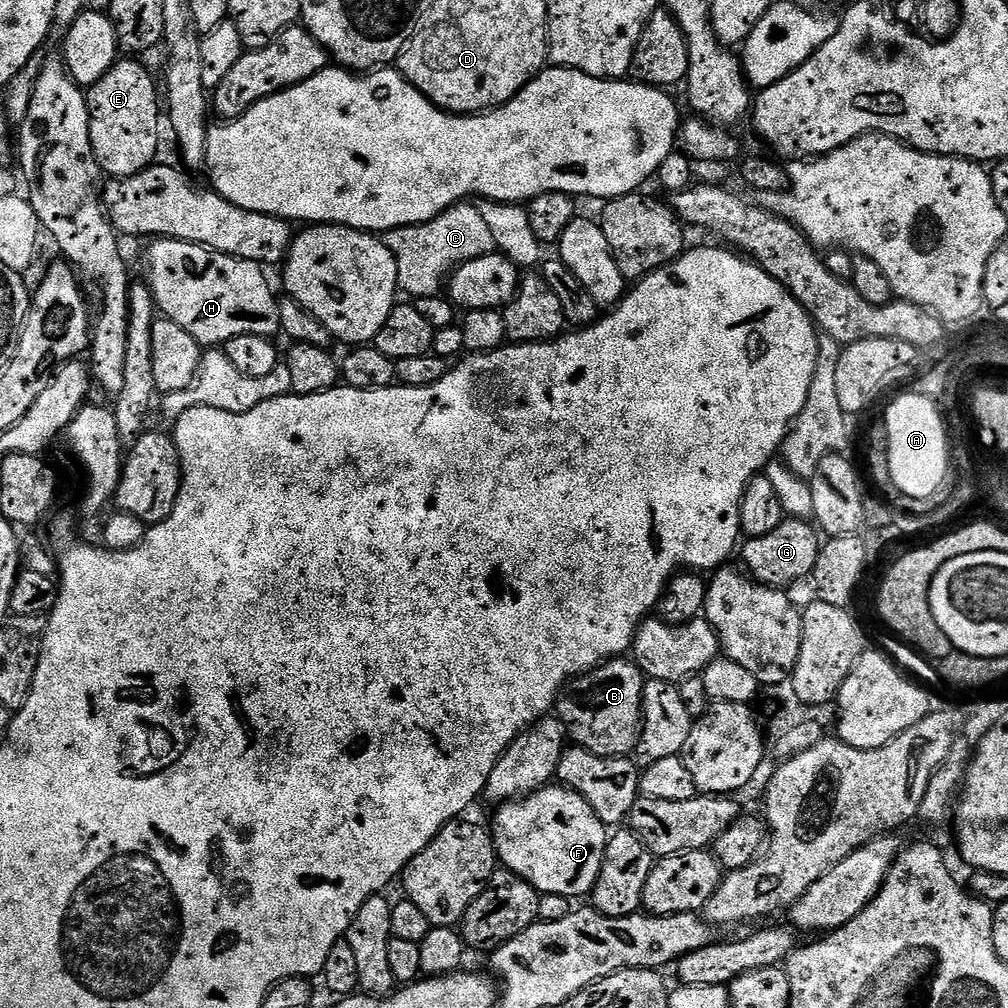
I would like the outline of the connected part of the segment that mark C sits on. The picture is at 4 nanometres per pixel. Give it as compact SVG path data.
M472 202L455 204L425 224L385 232L382 239L396 259L399 291L409 292L412 298L441 295L446 281L460 265L486 256L496 247L494 237L490 235L490 226L486 226L479 207Z

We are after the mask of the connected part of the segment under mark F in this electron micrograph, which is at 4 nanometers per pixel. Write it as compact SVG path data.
M563 786L539 788L530 796L499 805L490 823L499 863L518 874L541 894L587 897L598 882L609 829L576 792Z

